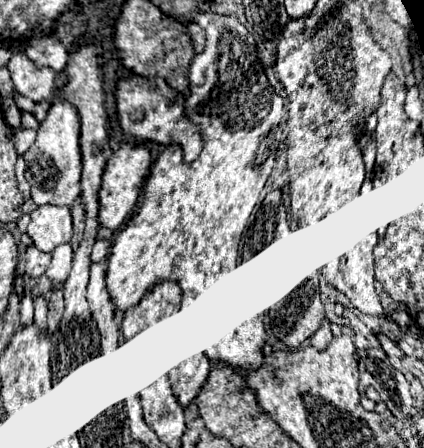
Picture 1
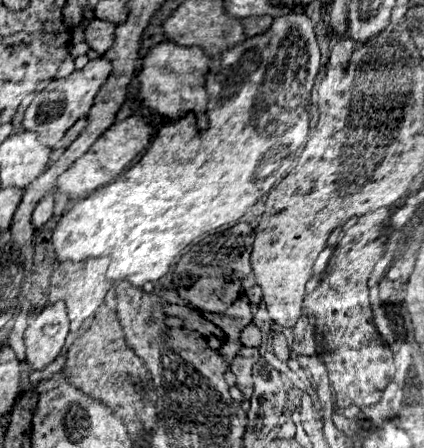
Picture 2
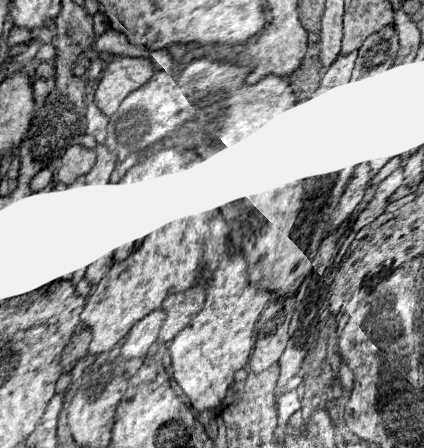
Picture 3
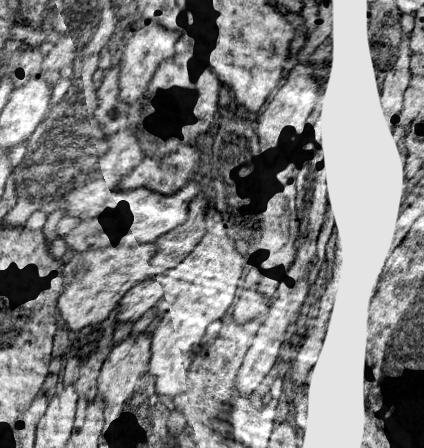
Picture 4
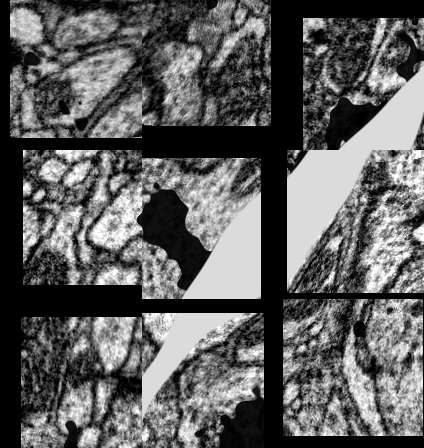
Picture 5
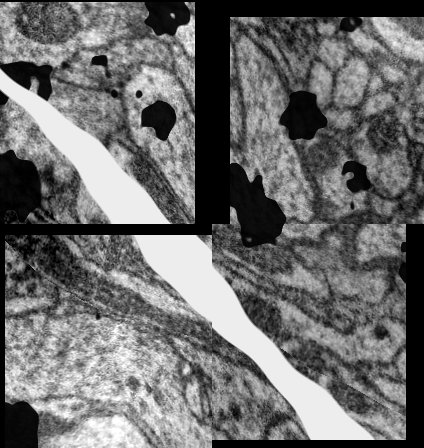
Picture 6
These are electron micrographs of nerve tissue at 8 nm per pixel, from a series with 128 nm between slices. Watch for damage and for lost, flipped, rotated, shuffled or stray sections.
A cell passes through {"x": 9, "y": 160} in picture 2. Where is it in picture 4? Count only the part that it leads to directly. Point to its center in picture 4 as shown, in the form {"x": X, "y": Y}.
{"x": 100, "y": 199}

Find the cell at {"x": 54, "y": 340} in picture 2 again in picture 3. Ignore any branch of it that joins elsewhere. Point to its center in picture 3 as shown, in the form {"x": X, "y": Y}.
{"x": 141, "y": 338}

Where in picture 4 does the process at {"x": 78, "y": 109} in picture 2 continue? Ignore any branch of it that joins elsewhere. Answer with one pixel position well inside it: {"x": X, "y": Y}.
{"x": 145, "y": 50}

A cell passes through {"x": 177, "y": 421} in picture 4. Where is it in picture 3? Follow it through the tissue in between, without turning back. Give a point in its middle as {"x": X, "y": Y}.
{"x": 210, "y": 423}

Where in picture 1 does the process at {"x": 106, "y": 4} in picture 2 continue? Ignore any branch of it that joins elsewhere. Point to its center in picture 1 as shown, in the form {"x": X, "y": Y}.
{"x": 47, "y": 50}

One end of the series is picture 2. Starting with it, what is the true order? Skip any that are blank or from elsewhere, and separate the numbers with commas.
2, 1, 5, 6, 3, 4

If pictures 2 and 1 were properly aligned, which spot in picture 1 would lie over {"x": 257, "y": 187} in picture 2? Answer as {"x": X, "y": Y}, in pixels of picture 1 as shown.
{"x": 265, "y": 156}

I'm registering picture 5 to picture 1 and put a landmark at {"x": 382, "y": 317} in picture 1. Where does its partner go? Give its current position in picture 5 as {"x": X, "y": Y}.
{"x": 348, "y": 355}

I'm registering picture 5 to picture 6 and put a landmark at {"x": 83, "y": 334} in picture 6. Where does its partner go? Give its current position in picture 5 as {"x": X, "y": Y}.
{"x": 386, "y": 334}

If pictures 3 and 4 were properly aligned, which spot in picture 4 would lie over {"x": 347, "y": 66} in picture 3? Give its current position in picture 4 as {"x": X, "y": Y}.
{"x": 405, "y": 115}

